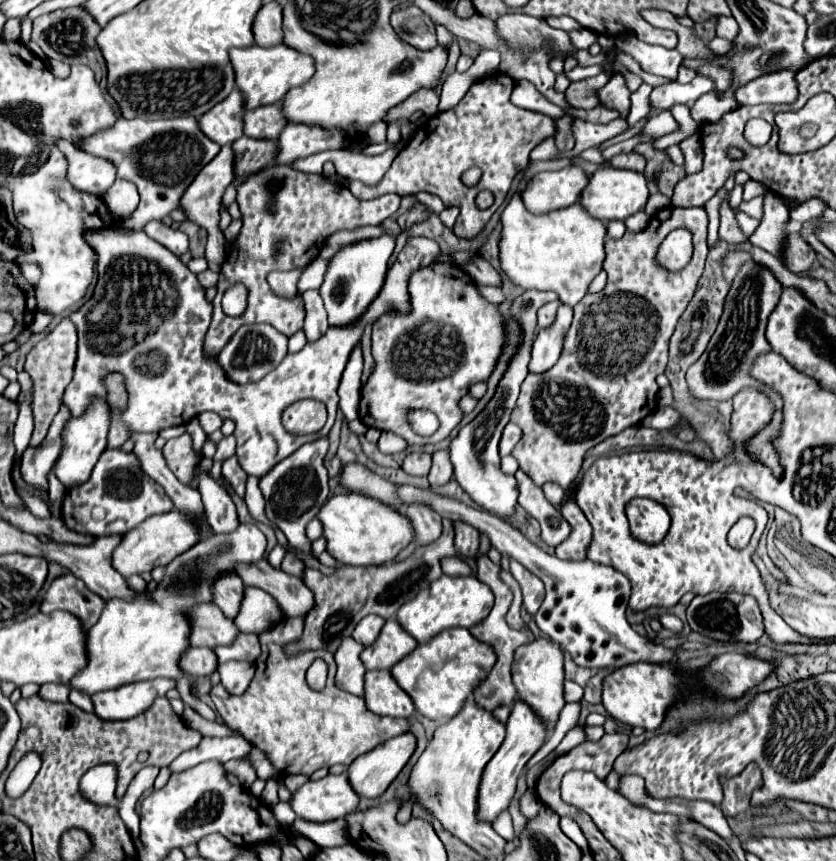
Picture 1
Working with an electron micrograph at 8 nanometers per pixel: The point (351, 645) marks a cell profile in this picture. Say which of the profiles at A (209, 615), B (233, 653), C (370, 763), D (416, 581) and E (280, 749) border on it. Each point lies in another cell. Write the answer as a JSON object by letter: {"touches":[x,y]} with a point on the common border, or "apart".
{"A":"apart","B":"apart","C":"apart","D":{"touches":[341,642]},"E":{"touches":[338,684]}}

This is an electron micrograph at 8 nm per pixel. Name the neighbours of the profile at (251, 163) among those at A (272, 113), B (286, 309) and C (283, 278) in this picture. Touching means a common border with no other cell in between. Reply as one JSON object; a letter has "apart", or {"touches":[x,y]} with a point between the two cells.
{"A":{"touches":[259,138]},"B":{"touches":[260,170]},"C":"apart"}

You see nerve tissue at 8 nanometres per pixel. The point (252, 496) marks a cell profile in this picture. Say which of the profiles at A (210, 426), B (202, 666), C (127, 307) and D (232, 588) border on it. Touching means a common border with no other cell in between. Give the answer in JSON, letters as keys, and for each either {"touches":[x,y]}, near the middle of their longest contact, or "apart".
{"A":"apart","B":"apart","C":{"touches":[254,475]},"D":"apart"}

